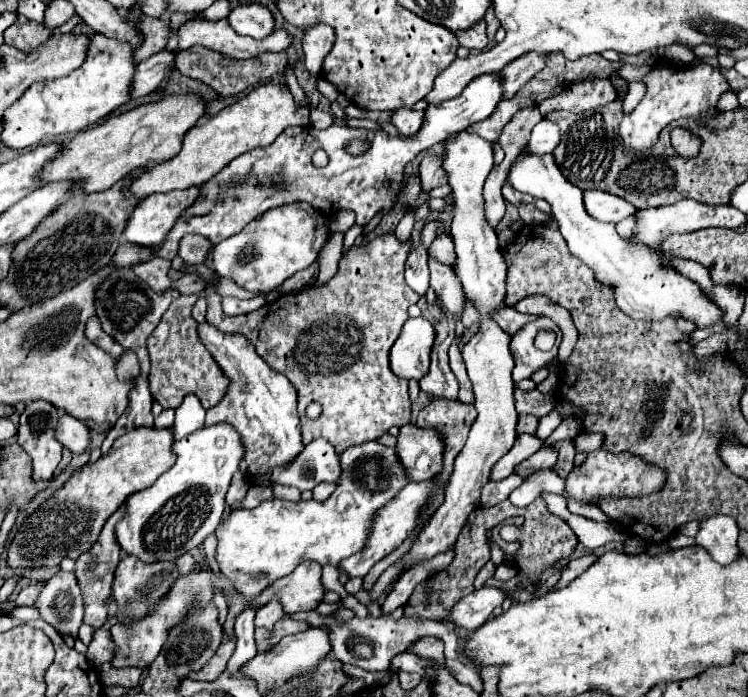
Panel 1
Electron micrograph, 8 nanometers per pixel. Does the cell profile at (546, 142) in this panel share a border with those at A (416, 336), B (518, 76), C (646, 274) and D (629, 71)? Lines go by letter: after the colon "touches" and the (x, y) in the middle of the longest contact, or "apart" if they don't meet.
A: apart
B: apart
C: touches (536, 153)
D: apart

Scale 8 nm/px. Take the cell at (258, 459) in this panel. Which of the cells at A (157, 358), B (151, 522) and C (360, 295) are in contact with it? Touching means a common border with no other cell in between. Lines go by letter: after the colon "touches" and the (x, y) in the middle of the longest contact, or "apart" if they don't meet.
A: touches (216, 364)
B: touches (238, 436)
C: touches (271, 367)

